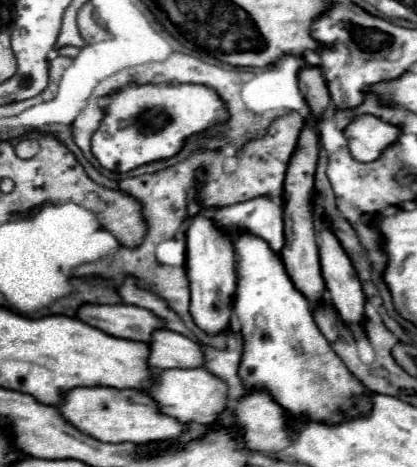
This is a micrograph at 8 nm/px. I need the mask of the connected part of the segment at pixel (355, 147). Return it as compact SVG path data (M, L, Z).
M361 115L355 117L345 127L345 137L349 143L349 153L357 161L375 161L385 147L397 141L399 129L395 125L389 125L373 115Z

